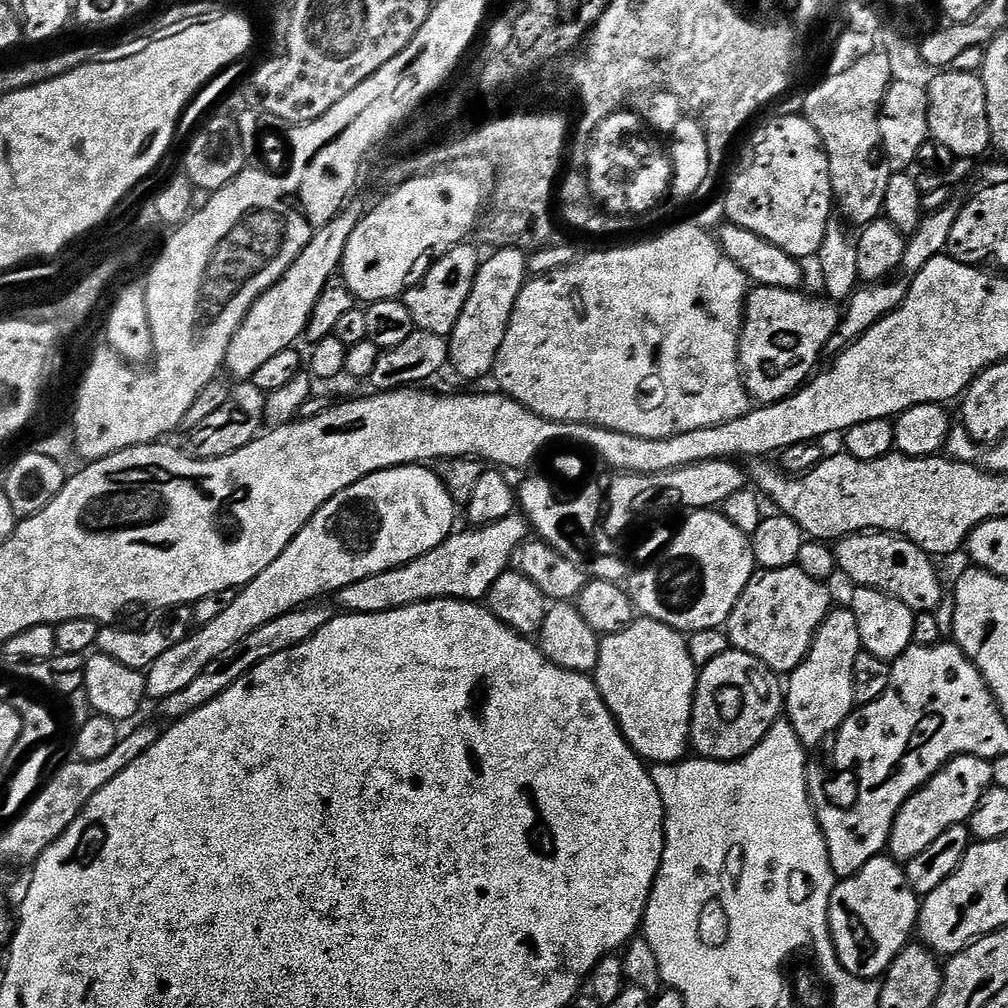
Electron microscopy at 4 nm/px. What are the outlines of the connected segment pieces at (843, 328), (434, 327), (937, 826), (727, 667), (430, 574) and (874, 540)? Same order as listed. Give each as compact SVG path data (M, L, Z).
M945 206L936 212L927 213L921 219L916 231L907 237L904 245L902 262L898 269L898 277L900 276L902 284L899 284L896 278L889 278L883 282L868 282L857 287L847 301L846 307L848 309L846 307L843 309L839 328L828 340L827 351L829 353L839 354L843 352L853 340L857 340L862 333L870 330L881 318L887 316L895 308L899 308L903 300L908 297L908 285L922 270L922 266L926 266L926 262L930 262L935 256L941 255L947 249L950 230L954 226L956 215L957 209L955 207Z
M465 242L447 249L441 255L444 256L441 260L433 262L432 269L425 274L421 284L413 283L403 293L402 299L406 310L410 310L412 323L419 331L429 332L437 338L451 336L462 312L462 306L466 304L466 298L470 296L470 290L474 286L476 271L482 263L482 256L479 256L470 245L471 243Z
M955 756L912 794L902 806L902 810L898 810L894 826L890 830L887 855L897 862L907 862L917 854L922 854L922 850L926 850L926 846L930 846L930 842L934 842L938 834L946 834L946 830L950 830L950 826L955 824L967 824L970 814L974 814L974 806L978 806L978 798L982 798L982 794L990 787L993 787L993 783L992 765L989 761L977 756Z
M730 650L722 654L722 658L714 658L705 668L699 669L696 682L696 697L692 703L692 734L691 747L696 748L695 755L706 760L740 760L754 746L766 738L772 725L781 719L786 708L786 692L782 687L782 680L777 673L766 666L758 658L745 652Z
M513 514L511 516L506 516L501 520L494 522L493 524L482 524L479 526L472 526L467 529L469 532L460 532L461 530L453 531L452 535L448 536L439 544L434 546L432 550L422 554L409 561L408 564L401 564L398 568L387 568L385 572L380 574L370 574L369 577L362 578L361 580L356 580L354 583L341 589L340 592L335 593L334 600L337 600L341 604L343 611L345 613L351 614L353 612L361 612L362 614L370 614L371 612L385 612L391 608L401 608L407 604L416 604L420 600L470 600L473 602L480 602L485 599L490 590L490 586L494 586L494 582L498 582L498 578L502 573L509 571L510 565L512 563L512 555L514 550L519 544L523 544L525 540L529 539L530 536L530 525L523 515Z
M875 530L857 532L835 541L834 551L837 569L841 573L845 572L853 580L853 585L885 592L886 595L893 596L895 600L905 604L911 612L936 612L939 604L944 600L944 588L940 585L940 572L936 569L937 561L904 536Z

